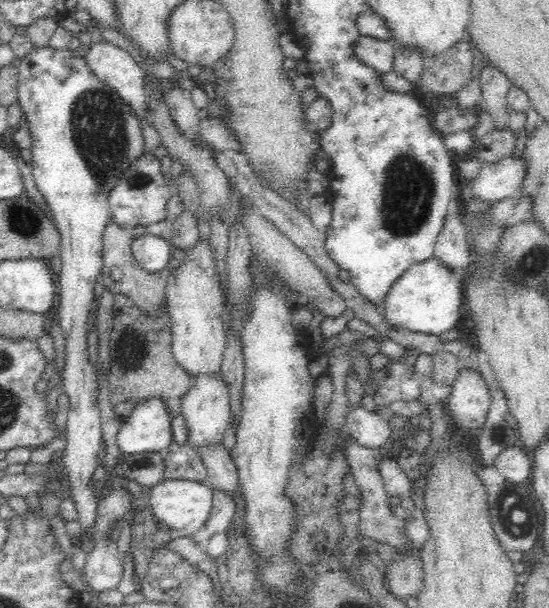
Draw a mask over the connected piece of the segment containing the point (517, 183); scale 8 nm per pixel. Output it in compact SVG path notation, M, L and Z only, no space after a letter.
M513 154L500 162L486 163L469 184L470 197L478 203L492 203L516 196L527 171L525 159Z

